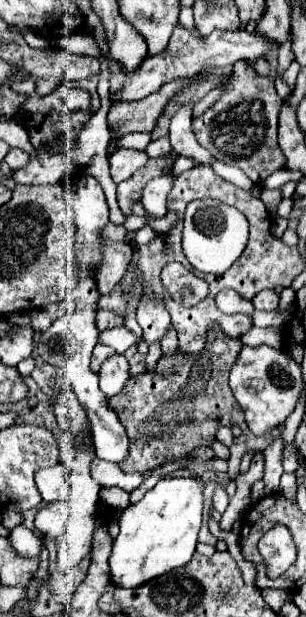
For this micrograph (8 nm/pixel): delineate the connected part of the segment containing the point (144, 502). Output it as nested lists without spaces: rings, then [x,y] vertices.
[[[169,478],[157,482],[137,504],[121,512],[119,536],[113,540],[109,556],[111,584],[117,588],[137,588],[145,582],[185,566],[197,546],[201,528],[203,490],[191,478]]]

